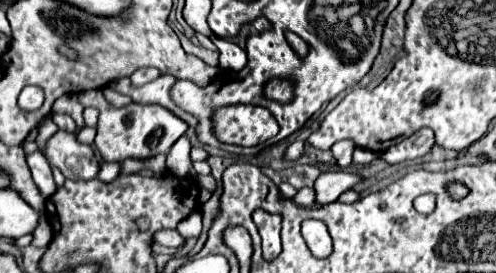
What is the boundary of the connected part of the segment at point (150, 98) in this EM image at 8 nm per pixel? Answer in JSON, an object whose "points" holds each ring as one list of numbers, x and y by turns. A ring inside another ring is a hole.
{"points":[[159,76,157,80,153,80,153,82,149,82,149,84,141,86,141,88,133,88,133,86,129,84,129,78,123,78,123,80,113,82,111,86,113,86,117,92,121,92,121,94,131,96,135,104,143,104,143,106,147,106,147,104,159,104,159,106,171,110,171,112,173,112,177,118,181,118,183,122,195,124,197,120,195,120,189,112,185,112,185,110,181,110,179,106,175,106,173,100,171,100,171,96,169,96,169,90,171,90,171,86,175,84,175,80,177,80,177,78,173,78,173,76]]}

